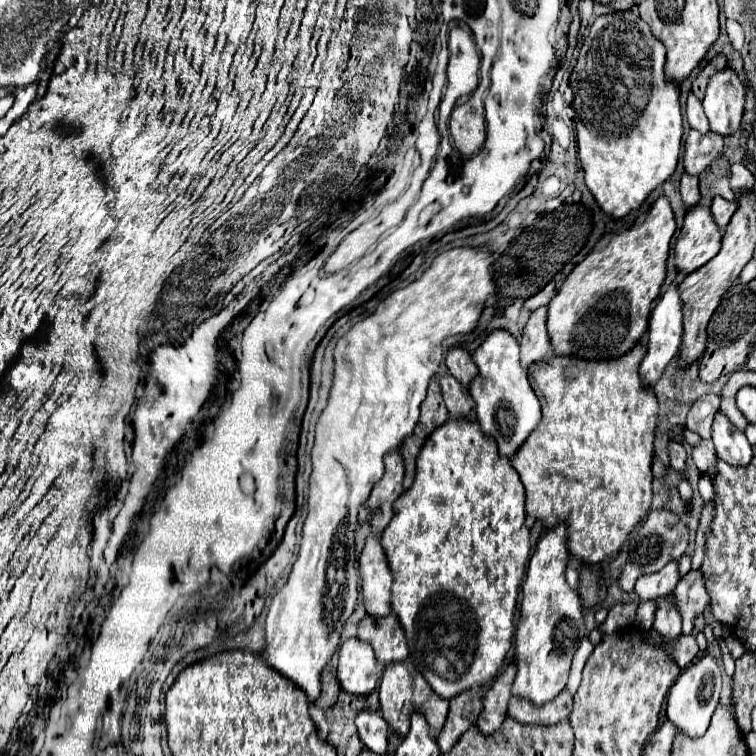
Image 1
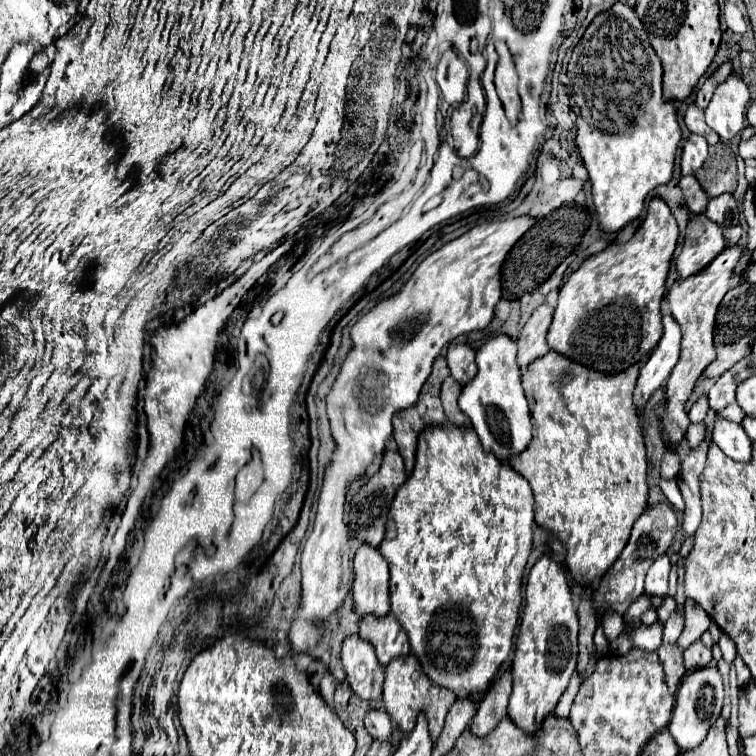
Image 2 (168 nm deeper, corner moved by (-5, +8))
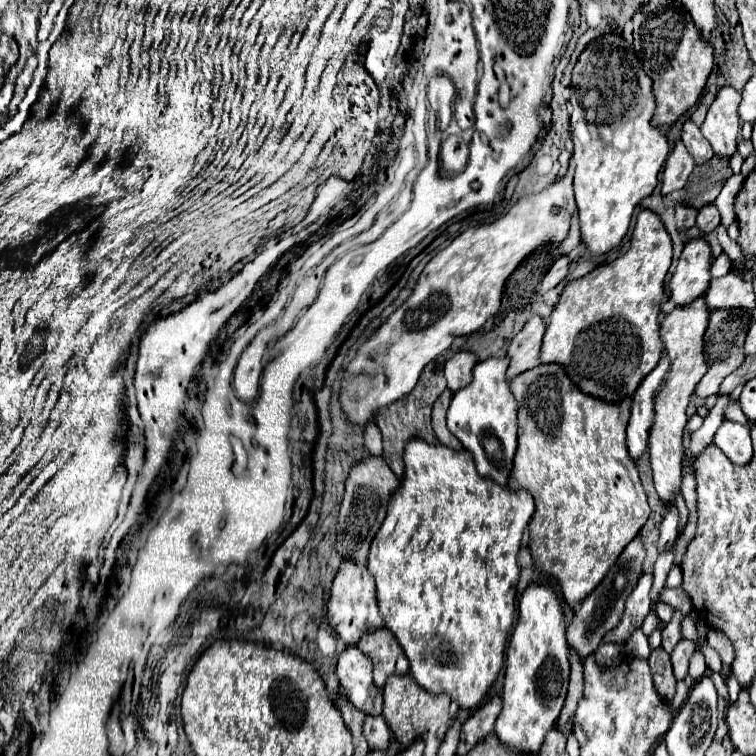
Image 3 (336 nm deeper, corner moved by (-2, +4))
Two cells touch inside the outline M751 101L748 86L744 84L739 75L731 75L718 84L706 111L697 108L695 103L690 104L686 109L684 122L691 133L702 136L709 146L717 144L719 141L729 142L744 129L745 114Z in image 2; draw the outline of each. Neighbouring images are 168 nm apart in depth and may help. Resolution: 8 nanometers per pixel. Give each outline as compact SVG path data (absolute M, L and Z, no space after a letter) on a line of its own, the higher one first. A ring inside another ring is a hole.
M739 75L718 84L705 111L705 121L721 141L729 142L744 129L746 110L751 104L748 86Z
M690 104L686 109L684 122L691 133L702 136L709 146L721 141L720 137L712 130L705 121L705 111L696 107L696 104Z

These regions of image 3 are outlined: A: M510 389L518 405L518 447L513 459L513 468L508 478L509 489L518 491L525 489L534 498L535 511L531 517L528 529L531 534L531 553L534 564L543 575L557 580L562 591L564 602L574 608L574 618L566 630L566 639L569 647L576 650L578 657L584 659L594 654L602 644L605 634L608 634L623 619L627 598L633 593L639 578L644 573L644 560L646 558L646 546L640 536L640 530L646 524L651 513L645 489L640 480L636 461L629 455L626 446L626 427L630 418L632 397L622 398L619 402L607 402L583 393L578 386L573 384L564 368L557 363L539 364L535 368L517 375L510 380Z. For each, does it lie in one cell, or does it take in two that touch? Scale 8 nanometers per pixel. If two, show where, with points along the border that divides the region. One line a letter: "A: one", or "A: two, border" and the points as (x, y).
A: two, border (639, 535), (620, 552), (601, 581), (573, 607)

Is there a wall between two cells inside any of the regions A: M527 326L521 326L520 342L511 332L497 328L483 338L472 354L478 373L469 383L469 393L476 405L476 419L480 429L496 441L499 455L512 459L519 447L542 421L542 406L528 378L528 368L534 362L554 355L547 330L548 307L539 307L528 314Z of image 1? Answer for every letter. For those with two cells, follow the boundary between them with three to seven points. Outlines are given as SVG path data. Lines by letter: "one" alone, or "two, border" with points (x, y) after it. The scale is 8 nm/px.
A: two, border (520, 342), (519, 362), (526, 370)

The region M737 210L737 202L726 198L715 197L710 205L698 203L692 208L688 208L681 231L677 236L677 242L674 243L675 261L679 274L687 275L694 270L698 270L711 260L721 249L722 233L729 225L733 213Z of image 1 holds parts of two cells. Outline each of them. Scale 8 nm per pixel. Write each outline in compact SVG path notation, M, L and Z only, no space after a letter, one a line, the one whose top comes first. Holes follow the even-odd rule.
M715 197L709 207L717 226L719 226L720 231L724 232L733 217L733 213L737 210L737 202Z
M698 203L688 208L674 243L674 264L679 274L687 275L707 265L721 249L722 233L708 205Z

